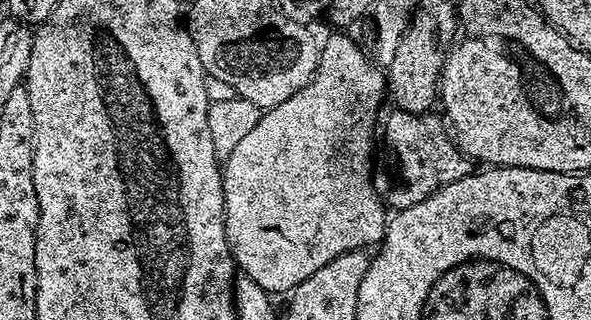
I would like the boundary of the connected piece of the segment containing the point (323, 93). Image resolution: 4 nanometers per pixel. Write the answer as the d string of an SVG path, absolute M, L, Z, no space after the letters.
M331 37L324 45L322 42L319 49L319 65L316 67L315 76L312 77L310 83L301 87L301 91L297 91L297 95L285 99L285 103L266 110L257 125L253 127L253 131L250 131L249 135L239 142L237 147L234 147L232 154L222 162L225 239L229 243L231 257L235 260L238 272L242 276L248 277L258 286L263 287L270 295L290 294L291 290L301 283L305 283L305 279L309 279L309 275L313 275L313 271L325 267L325 263L333 263L333 259L337 259L337 255L345 255L354 249L366 250L367 245L375 247L383 240L387 230L389 213L385 208L385 201L380 190L378 193L374 183L371 182L371 140L374 137L376 140L377 137L377 118L380 116L379 104L382 103L383 97L385 101L385 77L372 64L369 57L368 61L366 55L355 46L355 41L351 37Z

